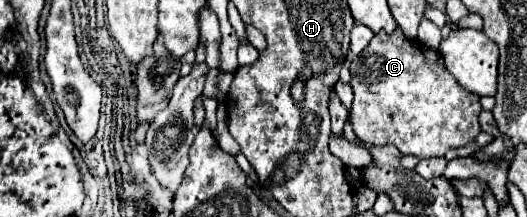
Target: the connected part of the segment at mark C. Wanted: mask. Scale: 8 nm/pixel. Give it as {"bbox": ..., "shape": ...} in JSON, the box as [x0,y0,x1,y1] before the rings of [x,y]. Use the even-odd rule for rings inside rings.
{"bbox":[349,28,481,158],"shape":[[[395,28],[393,34],[379,32],[373,36],[369,46],[351,62],[351,86],[353,86],[353,108],[349,122],[353,132],[369,146],[395,144],[403,154],[413,154],[417,158],[445,156],[451,148],[461,148],[477,140],[481,134],[479,114],[481,102],[477,94],[463,90],[457,80],[445,68],[441,54],[419,42],[411,42],[403,36],[401,28]]]}

